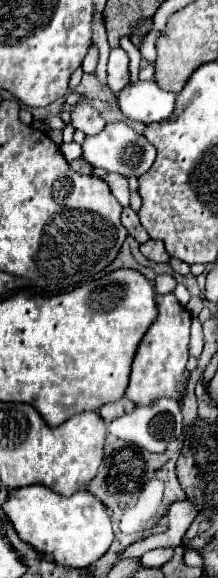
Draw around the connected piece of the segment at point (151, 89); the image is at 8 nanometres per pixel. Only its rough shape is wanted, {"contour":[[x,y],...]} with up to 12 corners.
{"contour":[[153,80],[115,96],[121,112],[143,124],[167,120],[175,94]]}

